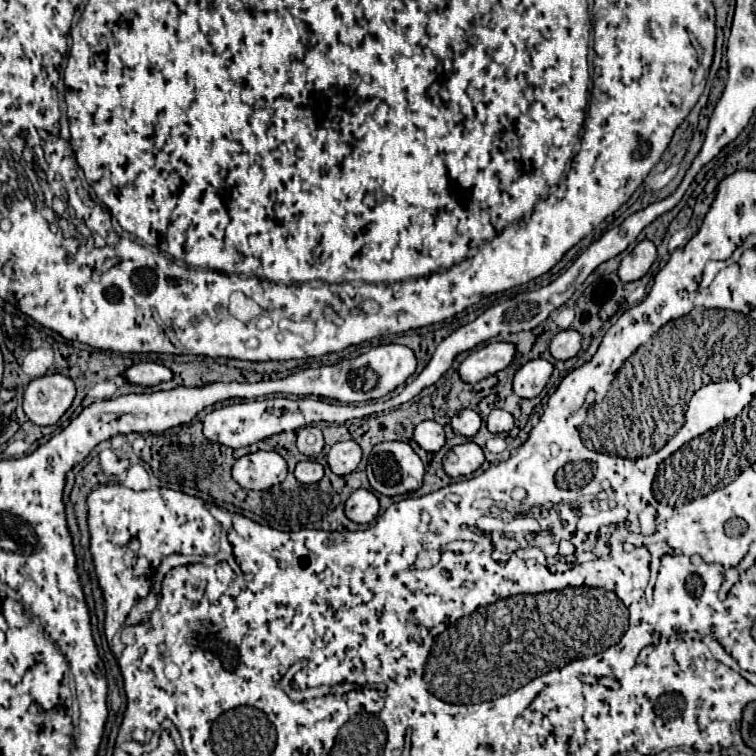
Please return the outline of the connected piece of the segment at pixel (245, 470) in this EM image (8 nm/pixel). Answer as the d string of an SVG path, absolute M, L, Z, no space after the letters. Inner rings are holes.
M258 450L232 466L232 478L246 490L266 490L286 478L286 462L278 452Z

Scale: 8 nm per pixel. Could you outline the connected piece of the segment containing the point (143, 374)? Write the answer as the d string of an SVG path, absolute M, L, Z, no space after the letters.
M144 362L144 364L136 364L132 368L128 368L126 378L134 384L142 384L142 386L152 386L158 382L166 382L172 378L172 372L166 366L154 364L154 362Z

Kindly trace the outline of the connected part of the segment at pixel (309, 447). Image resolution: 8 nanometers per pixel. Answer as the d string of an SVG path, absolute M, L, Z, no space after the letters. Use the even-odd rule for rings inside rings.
M306 426L298 430L298 450L306 454L308 458L320 454L324 448L324 438L322 432L316 426Z

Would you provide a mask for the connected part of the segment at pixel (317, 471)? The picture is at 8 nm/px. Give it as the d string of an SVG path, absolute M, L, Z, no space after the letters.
M316 460L298 462L296 468L294 468L294 476L302 484L312 484L312 482L318 482L324 476L324 468Z

